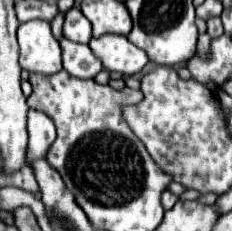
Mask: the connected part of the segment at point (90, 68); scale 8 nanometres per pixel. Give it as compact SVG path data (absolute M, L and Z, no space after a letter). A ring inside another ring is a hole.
M64 37L64 39L60 39L60 47L62 47L64 69L70 75L74 75L78 79L94 79L102 71L102 63L92 55L88 45L72 43Z

